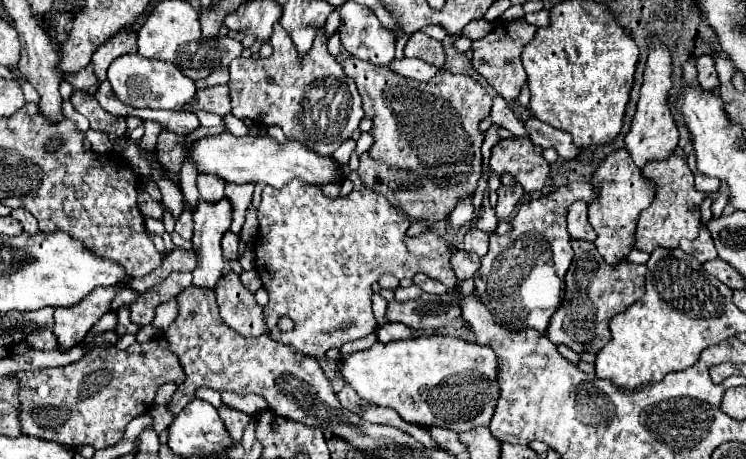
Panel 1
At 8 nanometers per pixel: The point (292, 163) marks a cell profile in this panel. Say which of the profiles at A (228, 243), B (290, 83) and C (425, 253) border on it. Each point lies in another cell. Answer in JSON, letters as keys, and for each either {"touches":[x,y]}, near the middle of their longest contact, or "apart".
{"A":"apart","B":{"touches":[309,148]},"C":{"touches":[291,180]}}

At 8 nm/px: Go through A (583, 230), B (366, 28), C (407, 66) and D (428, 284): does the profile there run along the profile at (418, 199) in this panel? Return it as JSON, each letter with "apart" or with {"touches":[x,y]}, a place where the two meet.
{"A":"apart","B":{"touches":[367,61]},"C":{"touches":[409,77]},"D":"apart"}

